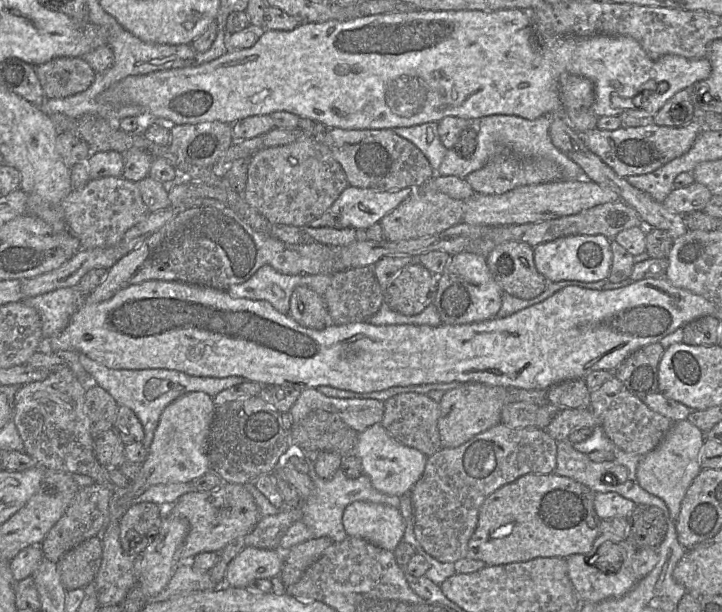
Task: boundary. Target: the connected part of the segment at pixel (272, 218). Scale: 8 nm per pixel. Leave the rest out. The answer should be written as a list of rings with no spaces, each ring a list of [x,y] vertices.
[[[305,138],[275,147],[264,147],[253,155],[242,195],[271,224],[303,228],[327,212],[349,186],[345,172],[330,149],[318,138]]]

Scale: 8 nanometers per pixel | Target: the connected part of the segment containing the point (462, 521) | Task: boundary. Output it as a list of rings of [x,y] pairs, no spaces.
[[[499,423],[456,448],[441,448],[426,461],[421,478],[410,491],[413,507],[414,534],[423,549],[440,562],[456,562],[467,555],[479,508],[485,499],[502,486],[526,474],[550,474],[557,463],[557,441],[537,427],[510,428]]]

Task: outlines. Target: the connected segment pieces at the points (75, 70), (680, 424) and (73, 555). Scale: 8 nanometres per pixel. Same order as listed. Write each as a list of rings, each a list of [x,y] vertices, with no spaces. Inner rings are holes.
[[[58,57],[35,66],[46,98],[64,98],[87,90],[96,73],[82,57]]]
[[[687,419],[673,423],[661,442],[644,455],[637,467],[637,480],[641,488],[661,498],[667,505],[670,517],[678,518],[681,502],[696,476],[700,473],[700,451],[704,443],[704,433]]]
[[[100,536],[83,541],[57,562],[60,580],[66,591],[84,589],[91,584],[102,563],[103,548]]]

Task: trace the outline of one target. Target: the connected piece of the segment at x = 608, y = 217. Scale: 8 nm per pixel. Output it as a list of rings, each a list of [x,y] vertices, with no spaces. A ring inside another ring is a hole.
[[[618,200],[588,208],[574,215],[543,222],[491,227],[482,236],[472,241],[467,251],[486,258],[497,245],[506,241],[521,241],[536,247],[541,243],[570,235],[603,235],[613,240],[619,232],[643,225],[644,223],[637,211],[623,201]]]

